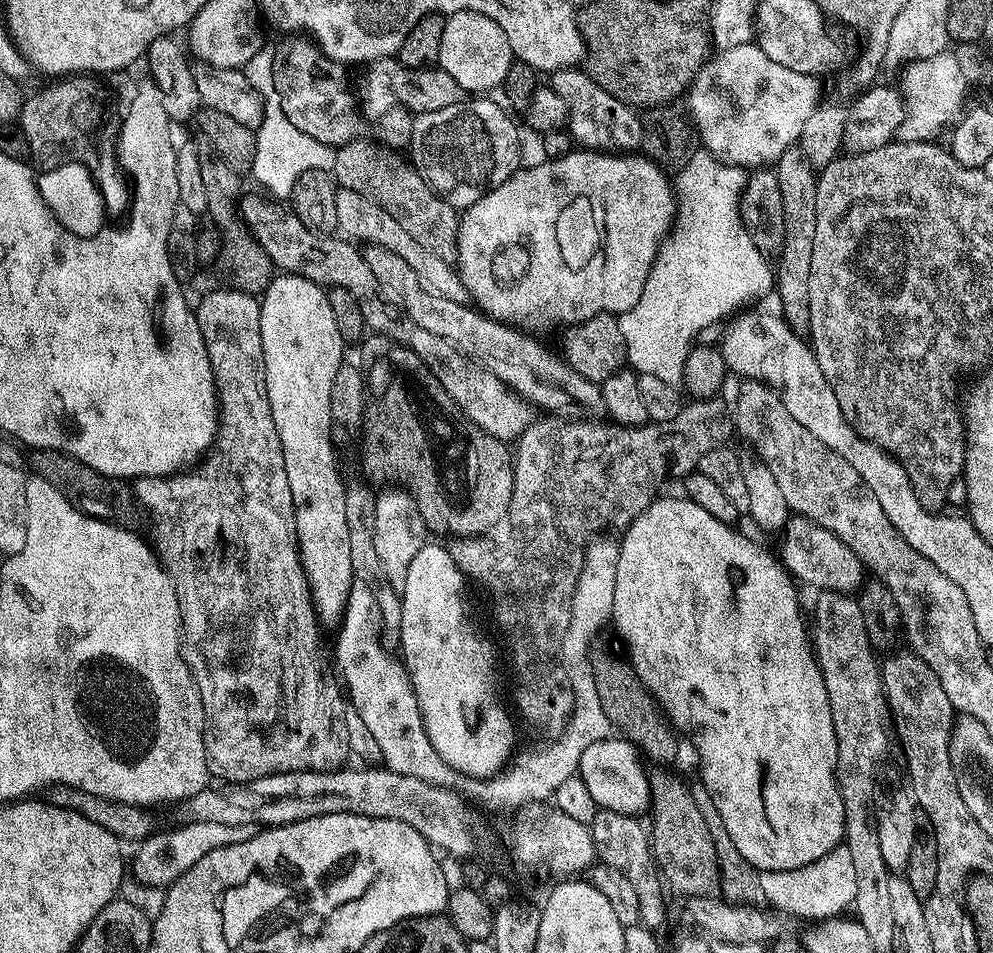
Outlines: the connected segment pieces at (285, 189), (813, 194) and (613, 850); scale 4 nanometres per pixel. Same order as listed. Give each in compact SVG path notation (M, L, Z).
M265 46L250 62L243 67L243 72L248 76L249 82L260 92L264 101L264 117L260 127L255 129L256 153L250 167L250 174L261 184L263 191L272 198L291 197L294 182L306 170L322 170L328 168L336 160L336 153L331 147L314 138L310 138L286 118L280 101L273 95L272 83L274 82L274 62L272 61L273 49Z
M793 146L782 154L782 158L774 165L778 190L782 190L782 206L784 207L784 265L778 268L774 276L774 292L780 295L780 308L785 320L797 330L804 330L811 325L810 316L810 256L814 254L814 226L818 222L818 169L810 162L799 146Z
M608 809L600 810L590 825L590 831L592 841L596 843L597 857L603 863L614 866L614 870L622 870L622 874L630 878L635 892L638 893L640 924L651 930L659 930L664 924L664 915L668 912L668 904L664 901L665 885L656 867L656 858L652 854L649 829L645 825L643 828L640 822L635 816L615 813Z

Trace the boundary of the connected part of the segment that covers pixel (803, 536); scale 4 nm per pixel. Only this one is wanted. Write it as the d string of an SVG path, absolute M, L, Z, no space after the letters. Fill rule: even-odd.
M793 515L785 523L782 535L784 541L778 547L778 555L801 585L852 594L865 583L866 565L856 557L854 550L850 550L850 546L846 546L846 542L842 542L842 538L838 538L838 534L826 530L826 526L818 526L818 522L805 516Z

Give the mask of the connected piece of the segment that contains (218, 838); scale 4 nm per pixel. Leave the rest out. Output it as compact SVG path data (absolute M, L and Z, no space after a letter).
M184 822L181 828L172 828L169 832L157 830L152 833L146 840L139 841L136 857L131 857L130 868L136 871L135 879L142 884L150 887L167 889L190 866L195 866L197 862L202 862L206 854L211 854L213 850L222 850L222 846L234 846L238 842L246 842L251 836L256 835L257 825L250 826L226 826L222 822Z

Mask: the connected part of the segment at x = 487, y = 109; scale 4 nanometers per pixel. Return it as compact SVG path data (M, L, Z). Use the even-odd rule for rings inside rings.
M460 98L433 113L417 115L413 122L411 163L432 191L457 210L468 208L490 190L502 186L522 164L520 132L513 117L488 99L492 98Z

